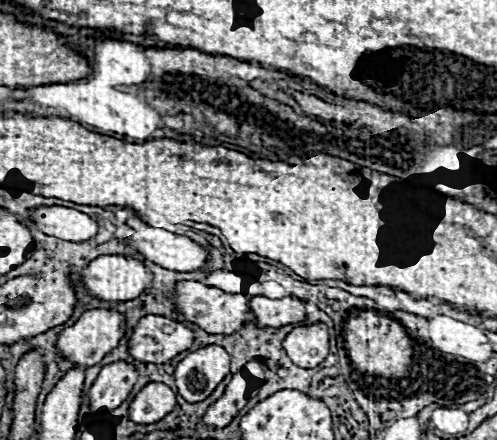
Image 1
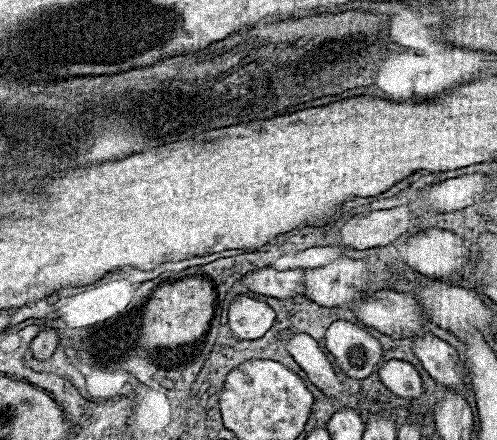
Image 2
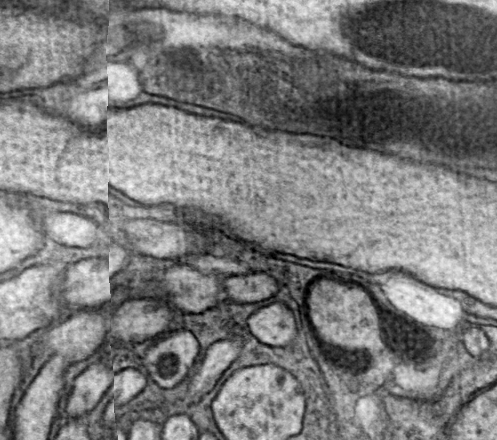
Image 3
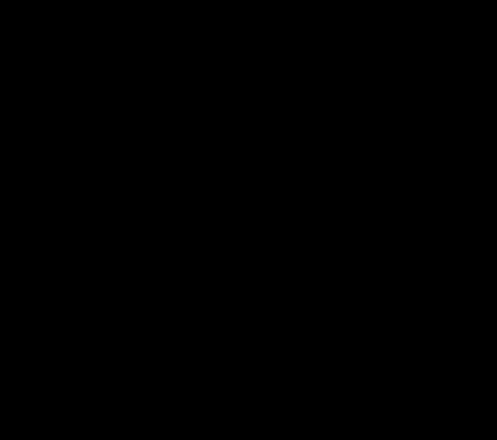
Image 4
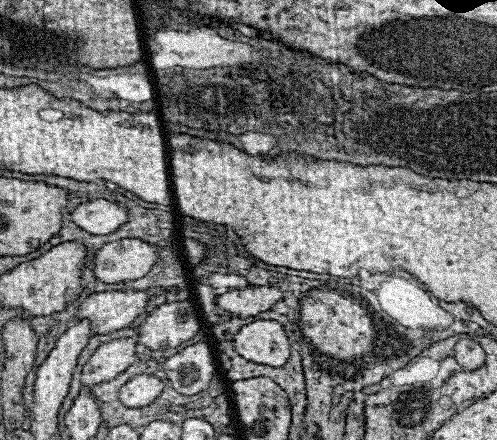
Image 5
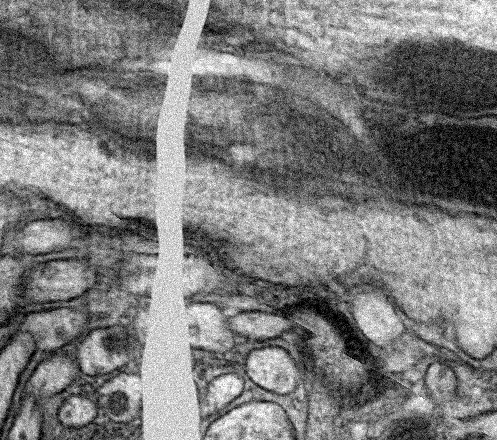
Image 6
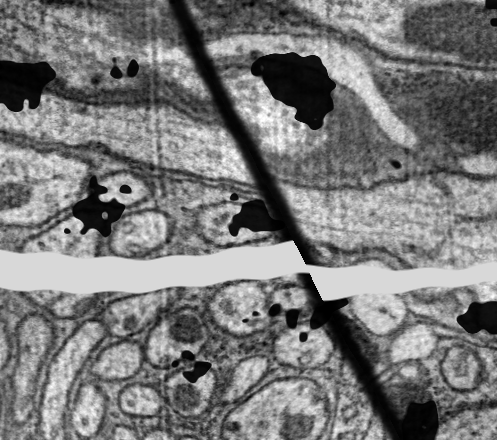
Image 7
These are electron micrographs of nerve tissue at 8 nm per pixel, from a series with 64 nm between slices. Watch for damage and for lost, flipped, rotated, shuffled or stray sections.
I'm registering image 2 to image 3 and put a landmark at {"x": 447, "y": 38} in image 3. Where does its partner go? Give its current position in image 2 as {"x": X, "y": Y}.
{"x": 67, "y": 36}

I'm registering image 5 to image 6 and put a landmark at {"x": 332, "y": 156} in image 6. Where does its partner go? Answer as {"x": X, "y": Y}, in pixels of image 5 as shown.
{"x": 344, "y": 139}

